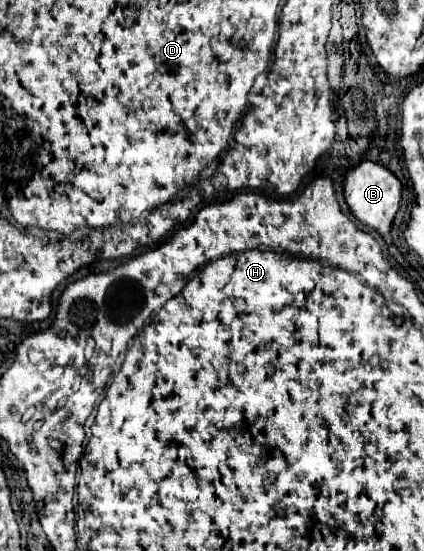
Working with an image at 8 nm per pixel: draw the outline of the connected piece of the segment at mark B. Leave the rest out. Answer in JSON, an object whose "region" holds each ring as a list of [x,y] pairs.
{"region":[[[363,161],[355,169],[349,169],[345,175],[345,201],[351,207],[351,213],[359,213],[357,219],[361,223],[373,227],[383,237],[390,255],[400,265],[405,265],[405,260],[392,243],[390,235],[393,217],[399,211],[399,203],[401,203],[401,181],[383,165],[377,165],[373,161]]]}

